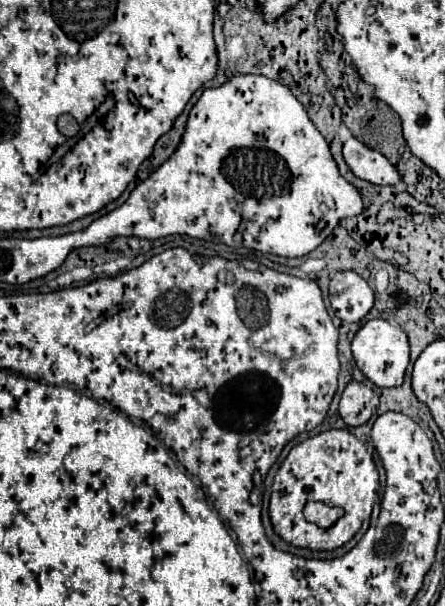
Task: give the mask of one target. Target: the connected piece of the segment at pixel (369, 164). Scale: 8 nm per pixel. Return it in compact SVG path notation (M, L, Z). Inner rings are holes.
M351 138L343 144L343 156L351 172L361 180L379 186L395 186L403 182L401 172L381 152L369 150L357 138Z

